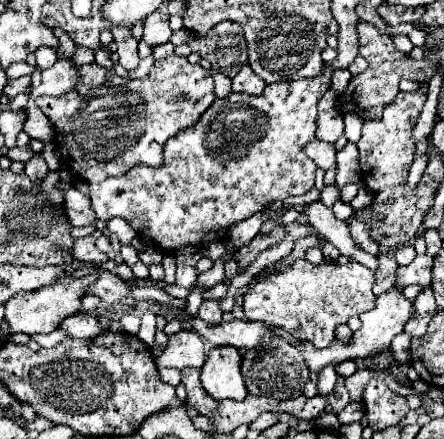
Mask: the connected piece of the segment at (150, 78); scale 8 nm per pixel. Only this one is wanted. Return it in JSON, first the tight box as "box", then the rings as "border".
{"box":[36,54,216,182],"border":[[[176,54],[156,60],[150,74],[140,80],[124,80],[114,70],[106,70],[94,64],[84,64],[78,70],[80,80],[68,94],[60,98],[40,96],[36,104],[52,122],[64,162],[86,182],[102,182],[108,176],[120,176],[138,164],[160,166],[164,142],[180,130],[192,126],[200,114],[216,100],[212,74],[200,64],[190,64],[184,56]]]}

